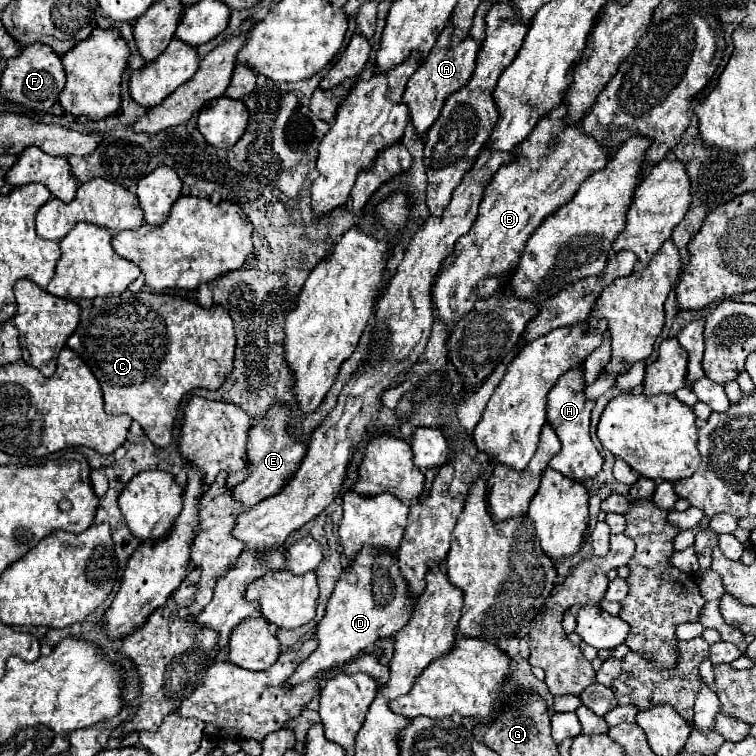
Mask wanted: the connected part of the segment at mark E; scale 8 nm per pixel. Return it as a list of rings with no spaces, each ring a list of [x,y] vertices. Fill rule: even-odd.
[[[274,406],[268,410],[266,418],[258,420],[254,424],[254,428],[250,428],[250,432],[248,432],[246,456],[248,456],[248,464],[250,464],[250,468],[248,468],[250,474],[242,484],[238,484],[232,490],[234,498],[242,504],[244,510],[250,510],[252,506],[262,502],[264,498],[278,494],[284,488],[284,484],[294,476],[294,472],[300,466],[300,460],[306,454],[306,444],[296,442],[286,432],[286,418],[288,418],[288,410],[282,406]]]

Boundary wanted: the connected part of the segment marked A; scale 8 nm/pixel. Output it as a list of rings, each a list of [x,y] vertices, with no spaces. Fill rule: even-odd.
[[[446,26],[444,32],[438,36],[438,42],[434,44],[430,54],[426,56],[426,60],[412,74],[412,78],[408,82],[408,88],[402,96],[404,104],[408,106],[410,120],[412,120],[414,128],[420,136],[440,116],[440,110],[442,110],[442,104],[444,104],[446,96],[458,92],[458,88],[462,88],[462,84],[466,84],[466,80],[470,80],[470,76],[476,68],[476,54],[480,50],[480,42],[476,42],[472,38],[466,38],[458,46],[450,46],[450,38],[452,38],[452,30],[450,30],[450,26]]]

